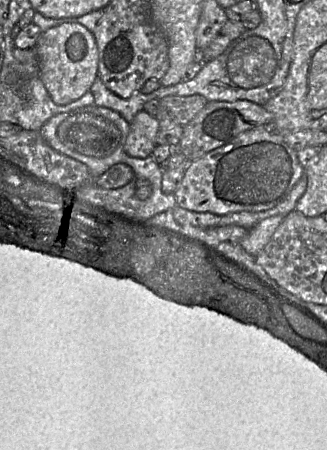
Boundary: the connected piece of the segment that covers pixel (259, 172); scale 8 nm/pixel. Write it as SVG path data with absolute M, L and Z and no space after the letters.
M258 127L240 133L229 143L190 162L174 195L177 205L196 212L217 215L240 211L262 212L286 200L304 173L305 169L298 160L297 151L283 140L281 134L272 127Z

